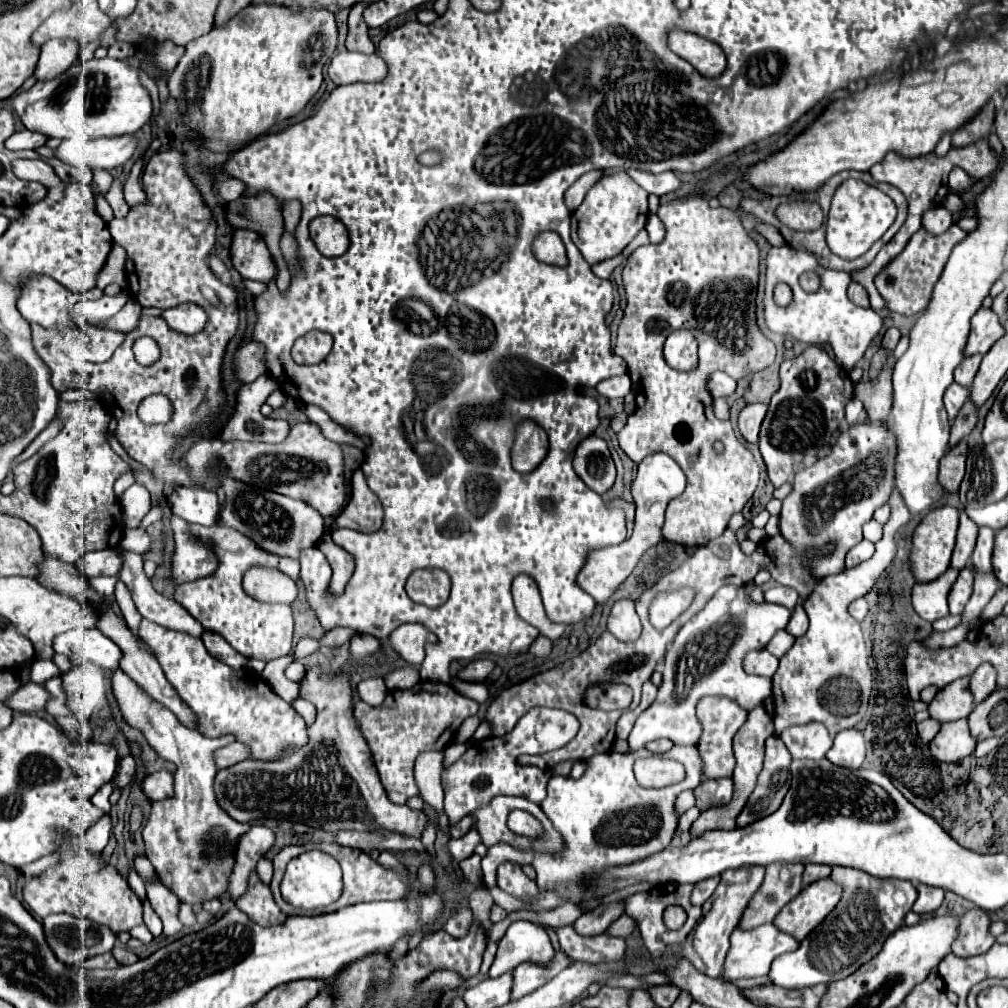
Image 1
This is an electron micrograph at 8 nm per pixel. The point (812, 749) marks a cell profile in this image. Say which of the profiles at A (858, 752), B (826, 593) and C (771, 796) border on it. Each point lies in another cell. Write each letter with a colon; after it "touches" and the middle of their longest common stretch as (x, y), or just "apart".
A: touches (830, 746)
B: touches (809, 722)
C: touches (786, 747)

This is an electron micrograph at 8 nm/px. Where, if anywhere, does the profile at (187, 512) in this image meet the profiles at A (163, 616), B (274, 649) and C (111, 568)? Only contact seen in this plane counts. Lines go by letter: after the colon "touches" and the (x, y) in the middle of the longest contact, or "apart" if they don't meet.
A: apart
B: touches (202, 525)
C: apart

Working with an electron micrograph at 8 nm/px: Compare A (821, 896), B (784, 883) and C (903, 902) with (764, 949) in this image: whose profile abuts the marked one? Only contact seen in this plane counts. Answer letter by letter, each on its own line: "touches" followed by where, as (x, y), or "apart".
A: touches (785, 932)
B: touches (755, 927)
C: touches (781, 955)

